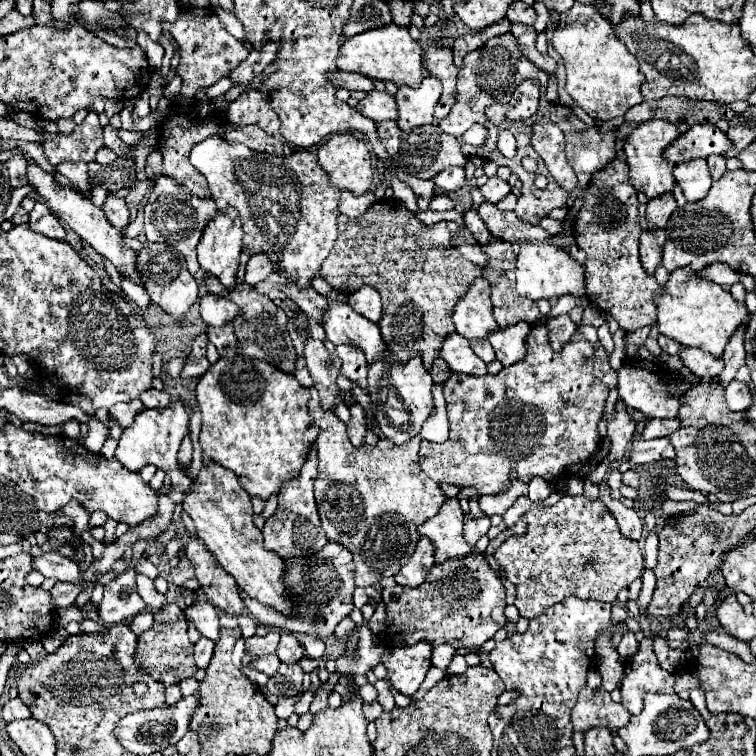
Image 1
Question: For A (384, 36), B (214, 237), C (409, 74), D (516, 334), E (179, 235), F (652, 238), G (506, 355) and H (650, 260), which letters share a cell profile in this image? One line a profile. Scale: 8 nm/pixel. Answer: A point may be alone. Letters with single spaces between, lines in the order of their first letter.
A C
B
D G
E
F H

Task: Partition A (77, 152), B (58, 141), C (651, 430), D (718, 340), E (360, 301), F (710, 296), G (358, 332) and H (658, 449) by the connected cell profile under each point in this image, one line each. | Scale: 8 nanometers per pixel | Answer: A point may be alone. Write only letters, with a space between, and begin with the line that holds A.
A B
C
D F
E
G
H

